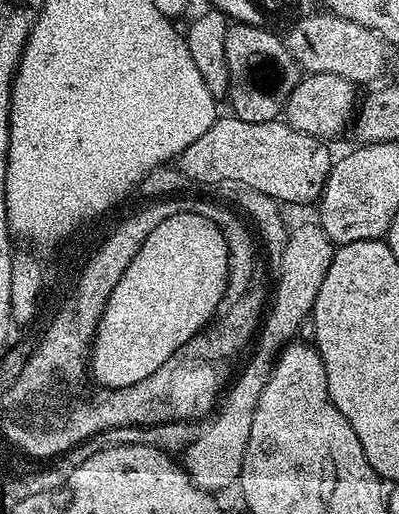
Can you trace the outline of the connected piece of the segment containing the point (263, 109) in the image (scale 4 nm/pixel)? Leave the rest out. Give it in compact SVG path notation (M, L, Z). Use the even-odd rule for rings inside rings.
M235 22L228 27L227 33L225 34L225 58L229 62L229 86L227 87L226 99L228 101L231 100L230 111L237 118L241 118L241 122L269 122L270 120L280 119L280 117L284 115L289 94L297 87L301 79L301 67L298 61L295 60L286 43L284 43L282 39L279 41L269 29L270 27L267 26L259 27L257 25L247 25Z

